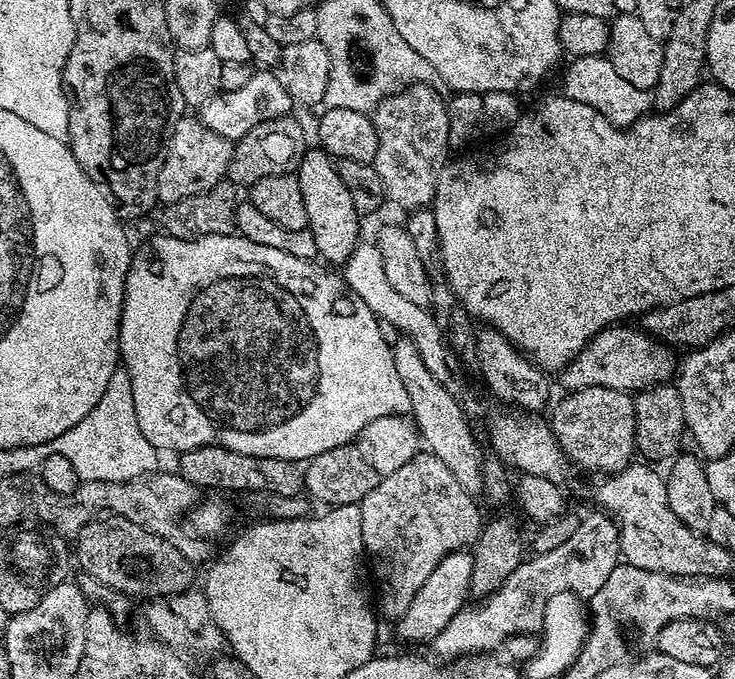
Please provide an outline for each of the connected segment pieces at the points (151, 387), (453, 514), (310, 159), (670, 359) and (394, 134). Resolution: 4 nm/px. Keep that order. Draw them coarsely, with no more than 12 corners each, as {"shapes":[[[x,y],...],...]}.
{"shapes":[[[133,251],[142,434],[307,462],[409,411],[339,271]],[[422,450],[360,500],[378,612],[406,614],[481,505]],[[309,147],[294,175],[319,259],[344,265],[362,217],[336,160]],[[643,327],[602,329],[558,379],[565,393],[635,394],[678,356]],[[432,84],[385,96],[372,125],[385,201],[431,205],[450,159]]]}

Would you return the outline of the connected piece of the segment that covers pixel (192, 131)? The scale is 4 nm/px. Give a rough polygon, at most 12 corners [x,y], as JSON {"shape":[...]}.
{"shape":[[195,115],[174,126],[158,170],[161,205],[225,179],[233,141]]}

